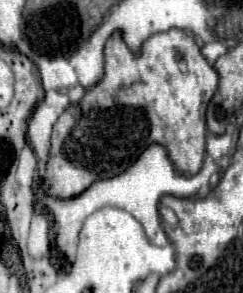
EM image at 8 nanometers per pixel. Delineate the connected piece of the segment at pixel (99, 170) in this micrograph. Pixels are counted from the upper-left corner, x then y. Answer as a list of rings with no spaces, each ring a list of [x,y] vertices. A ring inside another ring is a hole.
[[[171,28],[163,34],[153,34],[141,44],[139,54],[133,54],[123,40],[123,32],[115,32],[105,44],[105,72],[99,84],[91,92],[91,100],[71,104],[55,122],[51,136],[51,156],[47,162],[45,180],[49,194],[59,198],[71,198],[81,194],[91,182],[99,178],[111,178],[123,172],[149,144],[163,144],[173,164],[185,174],[197,174],[205,158],[205,110],[211,94],[217,86],[217,70],[201,54],[201,46],[193,36],[179,28]]]

